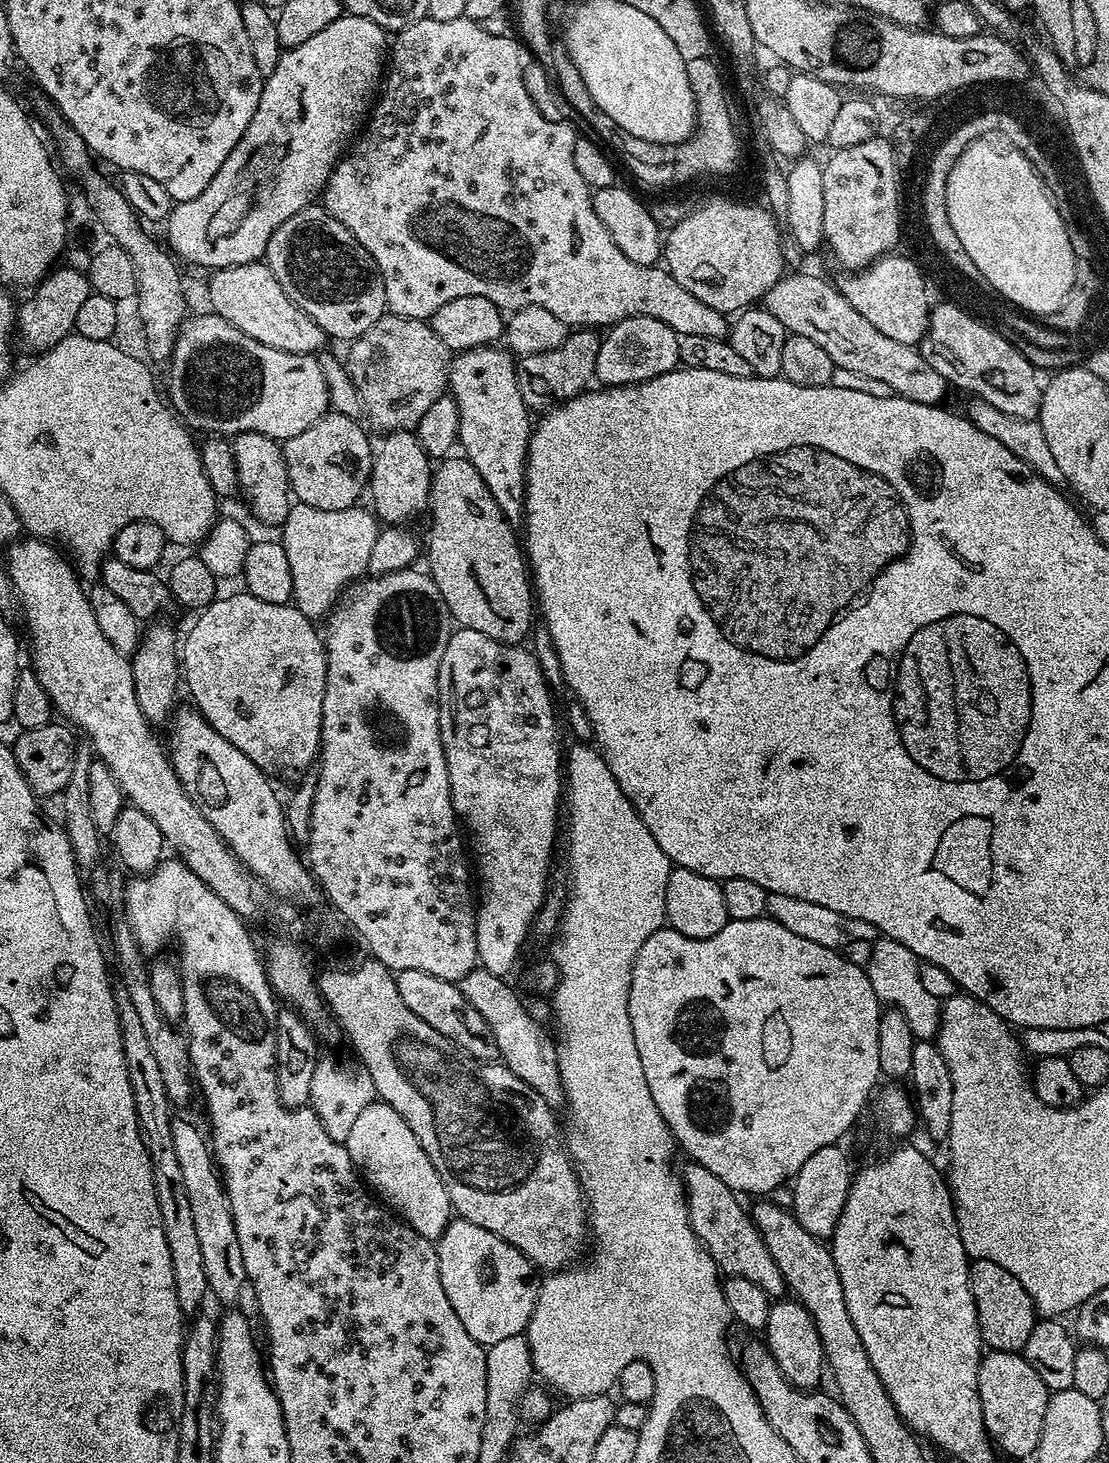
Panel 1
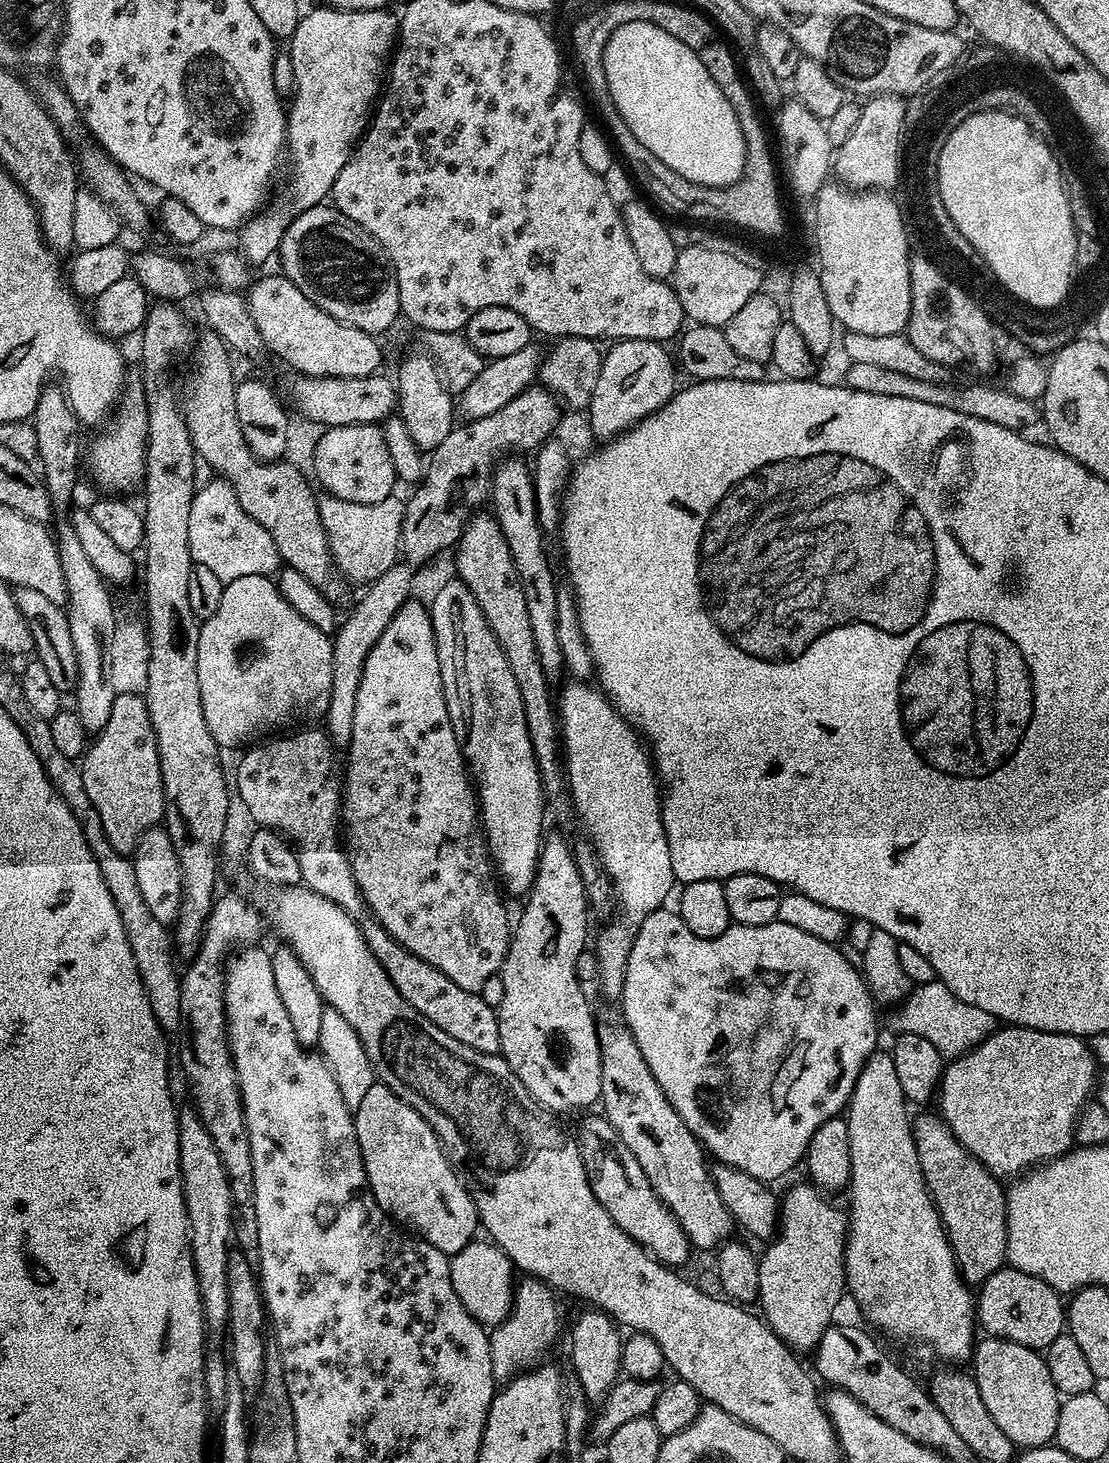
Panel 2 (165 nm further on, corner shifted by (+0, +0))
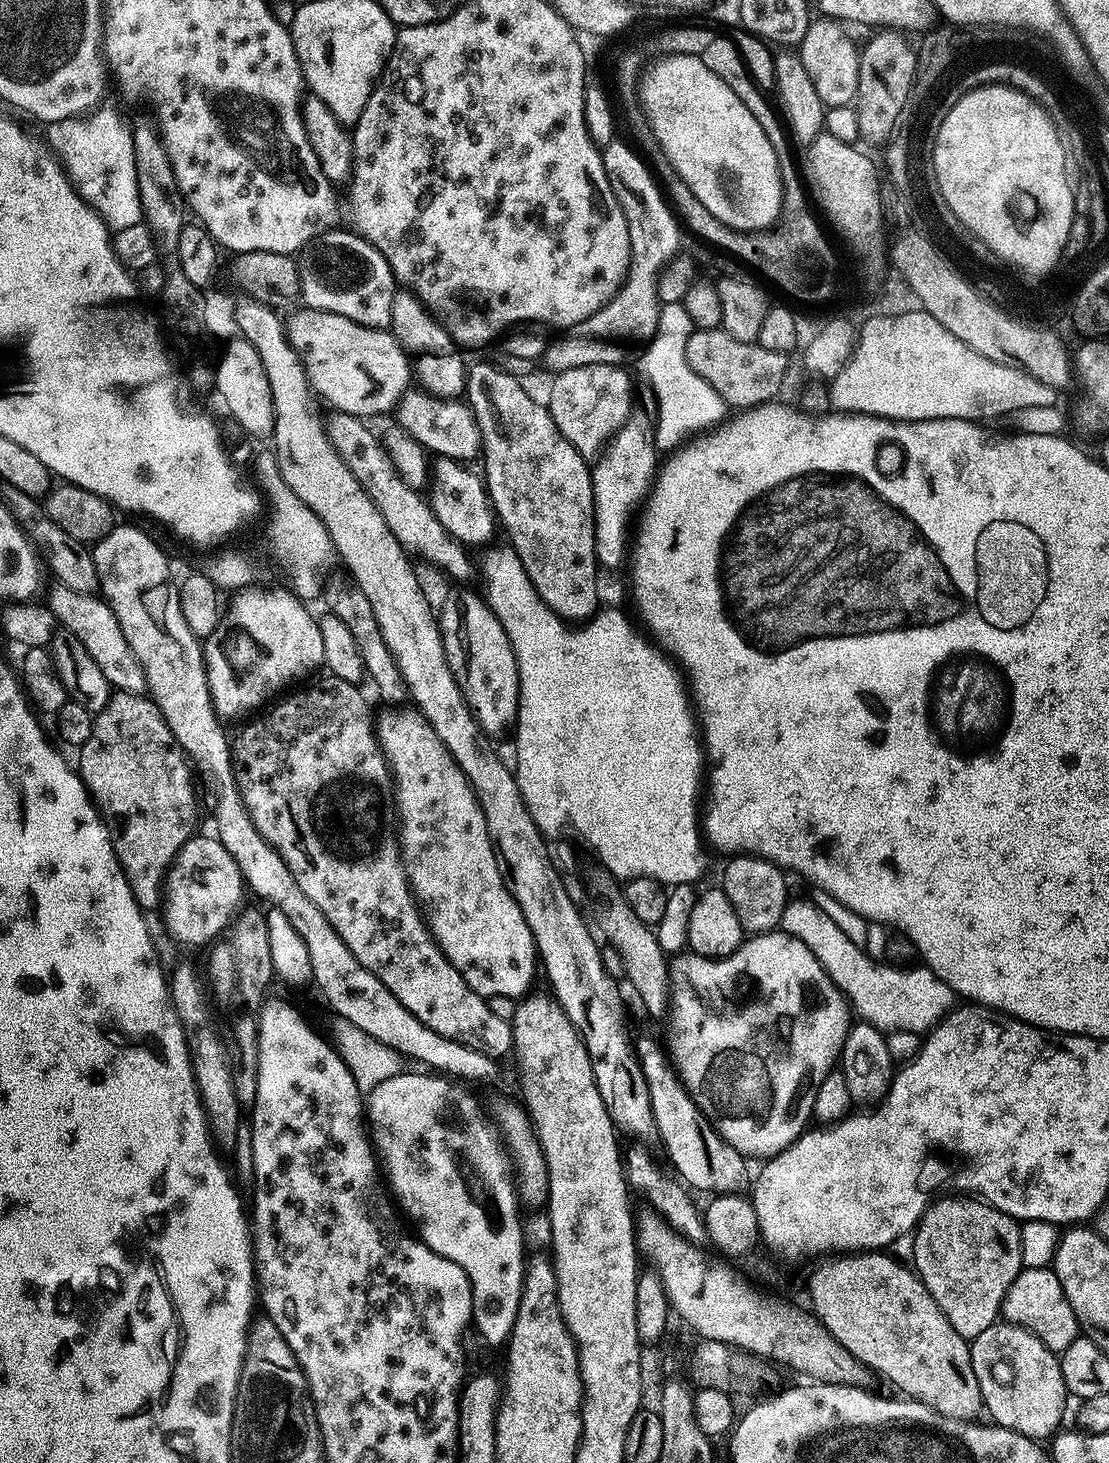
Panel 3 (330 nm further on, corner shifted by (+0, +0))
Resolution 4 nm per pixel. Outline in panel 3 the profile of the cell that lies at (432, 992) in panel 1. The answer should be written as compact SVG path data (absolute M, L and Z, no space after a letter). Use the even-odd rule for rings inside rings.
M327 679L321 684L312 684L309 688L302 689L301 692L293 691L288 694L293 694L293 696L285 695L283 699L273 703L267 711L260 714L265 714L265 716L257 715L252 718L257 718L257 720L249 719L247 721L249 724L237 736L231 737L232 773L236 779L238 790L242 794L242 802L246 806L254 826L258 826L262 838L266 838L266 842L270 842L270 846L274 846L276 853L286 862L290 874L294 874L294 882L298 882L298 886L302 886L306 898L310 898L310 902L314 902L314 906L318 906L318 910L322 910L322 914L326 914L330 926L334 926L334 930L338 930L342 942L346 942L350 954L354 954L354 958L358 958L358 962L362 962L362 966L366 966L366 970L370 970L370 974L378 977L382 986L386 986L386 990L390 990L390 994L394 994L394 998L398 998L398 1002L402 1002L402 1006L406 1006L406 1010L410 1014L414 1014L414 1018L418 1018L418 1022L422 1022L430 1030L442 1034L442 1038L450 1038L462 1046L473 1048L487 1056L501 1058L500 1056L506 1055L507 1052L509 1055L513 1051L511 1023L505 1017L503 1020L488 1005L491 1003L485 997L470 990L470 986L466 986L462 974L458 974L458 970L448 961L446 954L442 954L442 950L436 945L436 939L428 931L423 915L417 907L416 898L413 896L411 888L408 887L408 876L404 873L398 839L398 809L394 799L392 773L388 770L388 764L384 761L384 751L380 748L380 741L376 738L374 711L372 712L367 698L359 692L361 689L357 685L345 680Z

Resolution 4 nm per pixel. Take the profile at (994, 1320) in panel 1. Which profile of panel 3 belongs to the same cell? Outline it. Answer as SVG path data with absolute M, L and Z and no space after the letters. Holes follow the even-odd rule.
M1051 1267L1024 1268L1010 1282L1010 1290L1006 1290L1006 1298L1000 1307L1000 1316L1005 1321L1019 1328L1025 1328L1034 1338L1038 1338L1051 1352L1061 1353L1081 1335L1078 1322L1074 1318L1074 1310L1070 1310L1070 1302L1066 1302L1066 1294L1062 1290L1062 1282L1058 1282Z

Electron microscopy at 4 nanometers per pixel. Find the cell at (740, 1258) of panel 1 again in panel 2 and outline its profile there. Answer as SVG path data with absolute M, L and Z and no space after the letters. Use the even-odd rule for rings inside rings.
M601 1015L596 1033L602 1062L603 1115L638 1158L638 1166L650 1178L650 1186L654 1186L660 1201L678 1218L689 1245L693 1249L719 1249L733 1235L734 1221L726 1202L722 1202L722 1194L718 1194L718 1186L714 1186L712 1168L704 1161L705 1149L686 1122L678 1118L674 1106L662 1094L662 1086L654 1082L654 1074L650 1074L650 1066L646 1066L646 1058L642 1058L638 1042L634 1042L634 1034L623 1019L619 1015Z

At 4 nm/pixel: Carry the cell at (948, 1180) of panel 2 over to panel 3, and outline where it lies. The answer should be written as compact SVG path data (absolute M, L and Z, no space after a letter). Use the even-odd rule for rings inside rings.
M968 1194L944 1195L929 1204L928 1209L924 1211L924 1217L914 1229L914 1235L911 1237L911 1263L934 1302L938 1302L938 1310L946 1314L950 1326L954 1326L958 1334L962 1334L965 1340L971 1342L978 1334L982 1334L982 1330L997 1323L1000 1307L1006 1298L1006 1290L1010 1290L1010 1282L1014 1282L1014 1278L1018 1278L1018 1274L1024 1268L1021 1225L1010 1214L983 1199L973 1198Z

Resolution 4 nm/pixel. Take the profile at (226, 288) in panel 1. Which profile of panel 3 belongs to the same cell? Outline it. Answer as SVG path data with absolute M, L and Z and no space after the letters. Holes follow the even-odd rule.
M300 306L295 309L296 313L292 317L287 317L286 327L288 330L288 341L290 346L298 354L298 358L302 362L302 366L306 370L308 375L308 387L312 389L313 393L321 401L323 399L329 405L329 409L345 412L346 414L354 414L361 418L373 418L372 416L380 416L383 412L391 413L395 409L397 402L402 398L402 394L408 391L410 387L410 357L407 352L404 351L404 347L397 342L395 336L392 335L391 331L382 328L367 328L362 326L358 322L354 322L350 318L346 318L342 314L334 314L333 312L327 312L326 310L318 310L317 308L310 308L307 306Z

